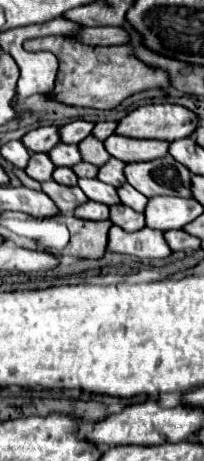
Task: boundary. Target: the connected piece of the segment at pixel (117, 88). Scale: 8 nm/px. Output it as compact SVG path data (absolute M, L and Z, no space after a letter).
M39 37L25 41L25 51L51 51L59 59L57 81L53 91L49 93L49 99L63 105L113 109L133 93L155 87L169 87L167 73L137 61L129 45L91 47L73 41L73 37Z

